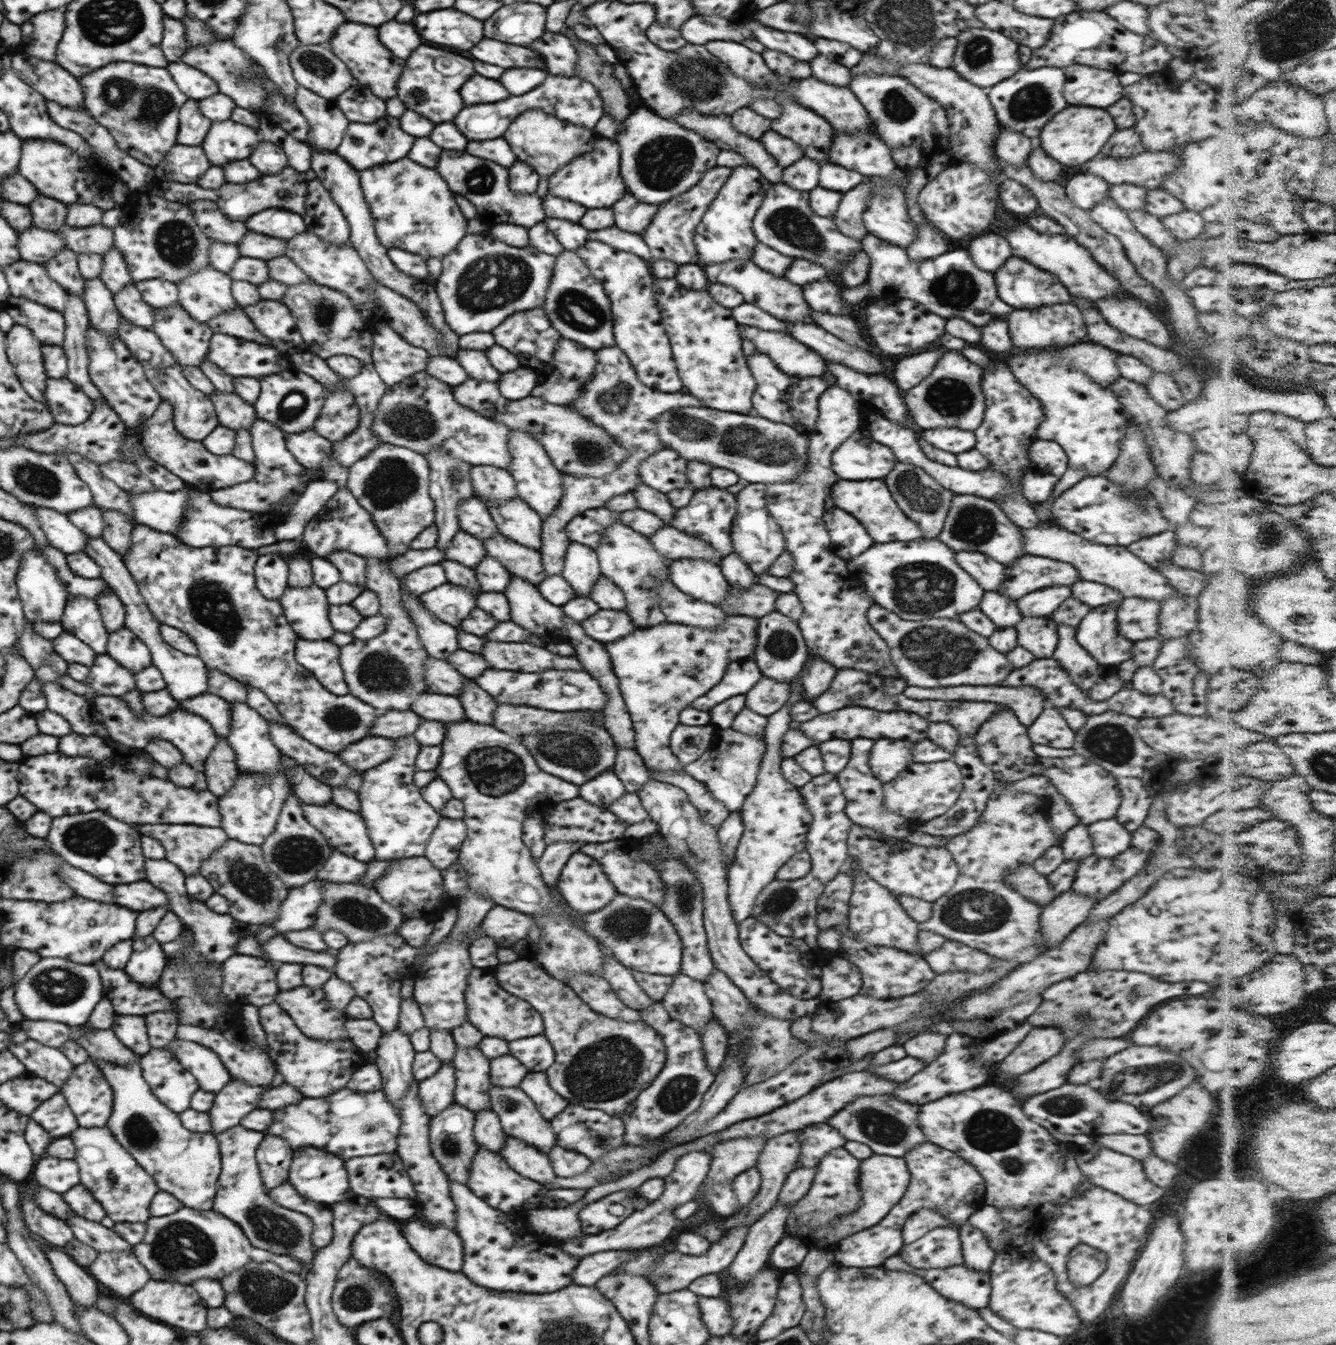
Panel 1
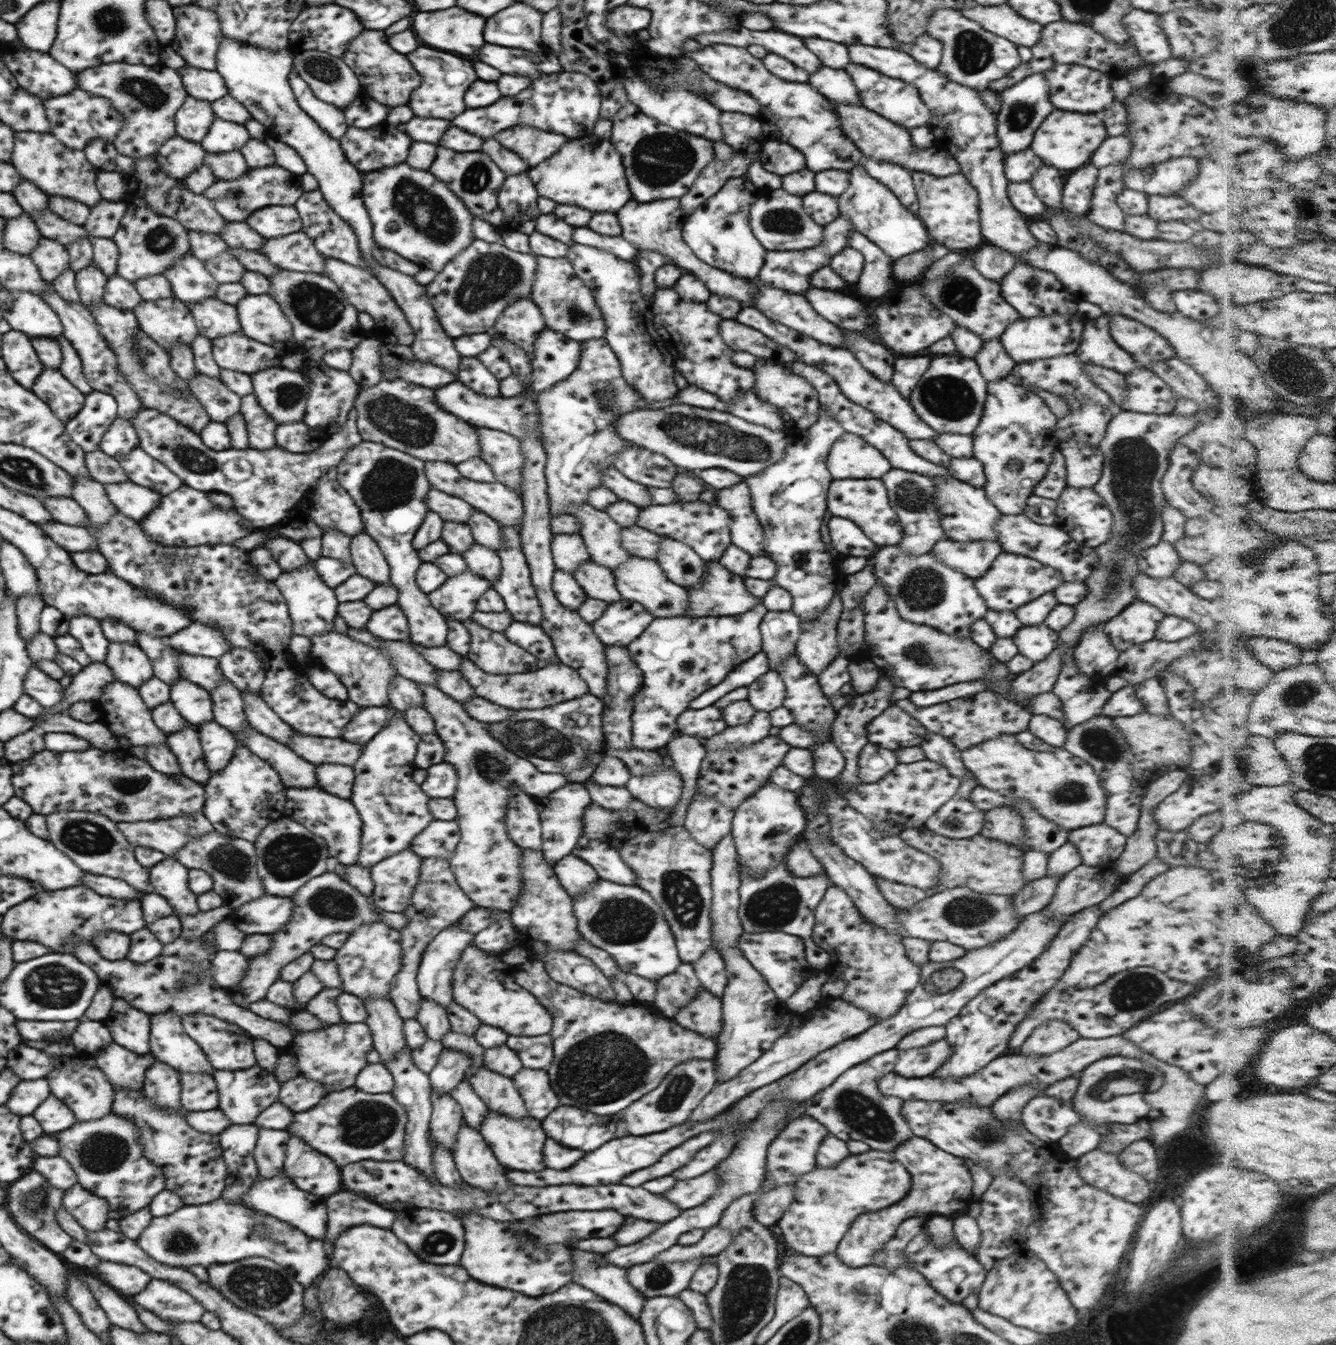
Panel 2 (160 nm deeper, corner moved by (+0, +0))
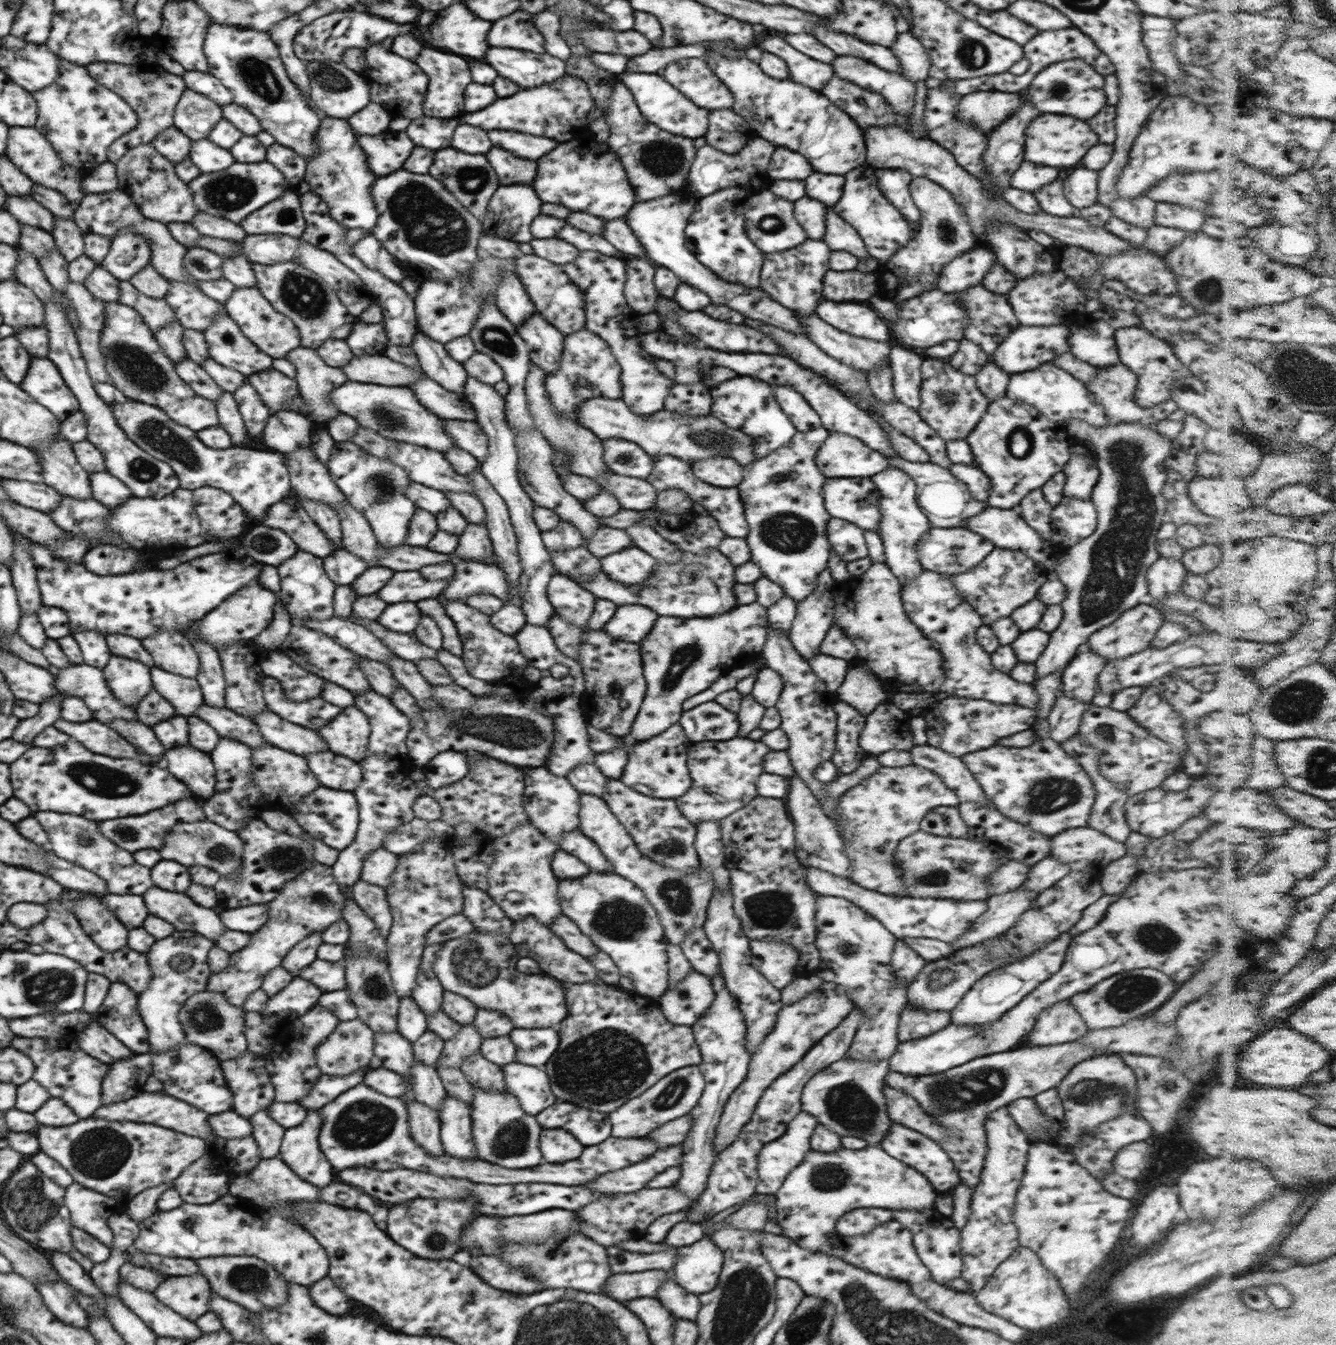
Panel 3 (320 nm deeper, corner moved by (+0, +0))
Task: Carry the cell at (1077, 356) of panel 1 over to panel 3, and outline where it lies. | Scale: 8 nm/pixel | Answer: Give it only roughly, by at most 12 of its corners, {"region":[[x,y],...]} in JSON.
{"region":[[1052,361],[1011,374],[1005,396],[1059,426],[1110,424],[1085,383]]}

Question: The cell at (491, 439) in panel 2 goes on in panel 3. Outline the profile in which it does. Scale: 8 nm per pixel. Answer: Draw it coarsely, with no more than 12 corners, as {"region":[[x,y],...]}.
{"region":[[444,419],[456,447],[480,463],[489,440],[477,422]]}

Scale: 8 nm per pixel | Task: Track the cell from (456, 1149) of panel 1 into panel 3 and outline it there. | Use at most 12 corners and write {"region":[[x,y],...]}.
{"region":[[413,1060],[414,1099],[440,1112],[447,1092],[435,1067]]}

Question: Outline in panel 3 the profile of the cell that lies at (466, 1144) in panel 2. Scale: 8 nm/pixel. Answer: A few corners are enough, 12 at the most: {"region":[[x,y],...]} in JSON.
{"region":[[446,1095],[438,1114],[445,1153],[475,1155],[471,1108]]}

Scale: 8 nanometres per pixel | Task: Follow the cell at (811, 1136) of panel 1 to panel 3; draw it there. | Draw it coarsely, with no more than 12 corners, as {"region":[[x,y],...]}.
{"region":[[801,1111],[758,1151],[757,1194],[806,1160],[817,1118]]}

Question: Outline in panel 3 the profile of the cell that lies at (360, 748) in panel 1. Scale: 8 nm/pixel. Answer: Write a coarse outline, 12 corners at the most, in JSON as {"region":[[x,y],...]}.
{"region":[[263,710],[265,742],[302,758],[330,752],[317,731]]}

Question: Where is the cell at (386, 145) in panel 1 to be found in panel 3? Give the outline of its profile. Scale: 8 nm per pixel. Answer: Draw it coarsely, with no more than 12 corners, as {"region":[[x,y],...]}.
{"region":[[398,134],[356,136],[377,177],[402,168],[414,142]]}

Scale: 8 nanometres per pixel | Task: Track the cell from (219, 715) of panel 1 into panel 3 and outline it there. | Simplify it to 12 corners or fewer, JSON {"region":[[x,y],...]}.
{"region":[[150,667],[153,689],[178,715],[205,703],[194,678]]}

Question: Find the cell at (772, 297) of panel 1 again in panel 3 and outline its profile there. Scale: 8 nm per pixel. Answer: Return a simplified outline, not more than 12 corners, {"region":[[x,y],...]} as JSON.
{"region":[[796,314],[822,352],[868,375],[889,343],[852,336],[816,314]]}

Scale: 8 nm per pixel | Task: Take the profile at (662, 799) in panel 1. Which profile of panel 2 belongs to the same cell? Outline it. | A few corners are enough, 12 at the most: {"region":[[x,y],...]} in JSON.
{"region":[[666,746],[666,770],[631,775],[625,787],[634,799],[674,812],[683,793],[681,774]]}

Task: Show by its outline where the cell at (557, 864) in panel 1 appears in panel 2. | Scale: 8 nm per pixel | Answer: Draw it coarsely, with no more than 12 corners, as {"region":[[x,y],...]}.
{"region":[[583,783],[534,797],[549,865],[583,836],[592,801]]}

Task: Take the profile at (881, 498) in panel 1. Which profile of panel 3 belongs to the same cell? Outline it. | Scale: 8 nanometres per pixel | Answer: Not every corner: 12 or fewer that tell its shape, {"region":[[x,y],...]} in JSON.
{"region":[[871,477],[828,478],[823,503],[834,519],[880,532]]}

